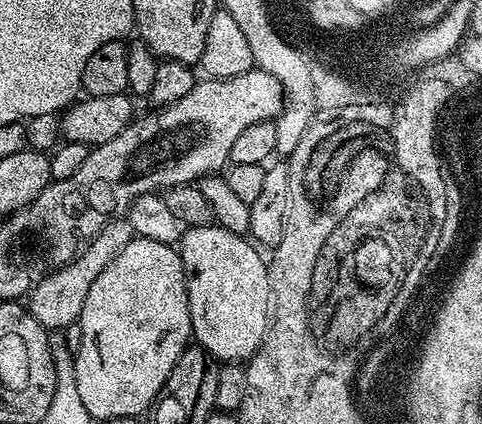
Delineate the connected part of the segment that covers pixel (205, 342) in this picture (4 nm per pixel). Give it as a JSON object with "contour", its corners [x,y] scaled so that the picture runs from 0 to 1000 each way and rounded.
{"contour":[[[452,531],[388,535],[367,575],[367,590],[388,649],[392,748],[402,807],[423,818],[456,858],[502,858],[535,828],[554,790],[558,726],[566,715],[556,613],[537,604],[539,585],[519,561]]]}

